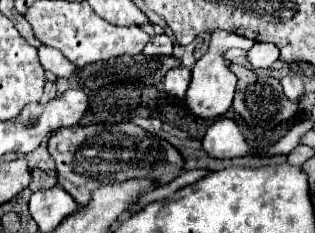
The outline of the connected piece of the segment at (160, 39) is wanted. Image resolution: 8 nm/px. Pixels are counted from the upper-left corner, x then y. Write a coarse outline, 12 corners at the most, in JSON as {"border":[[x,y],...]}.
{"border":[[165,33],[153,35],[145,55],[169,55],[173,41]]}

